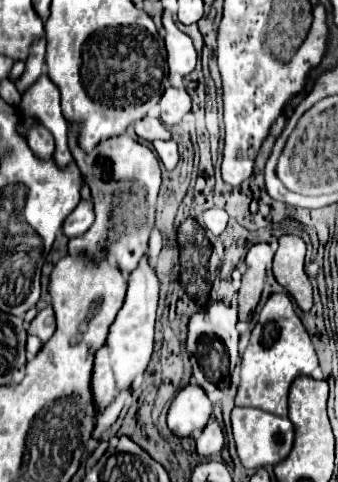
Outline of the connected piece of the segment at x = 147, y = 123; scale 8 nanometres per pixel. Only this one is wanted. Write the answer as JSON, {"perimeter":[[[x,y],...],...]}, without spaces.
{"perimeter":[[[147,116],[145,120],[141,120],[135,126],[135,132],[137,132],[139,138],[149,140],[149,142],[153,142],[157,138],[161,138],[161,140],[169,140],[171,138],[171,132],[163,126],[163,122],[159,118],[151,118],[151,116]]]}

